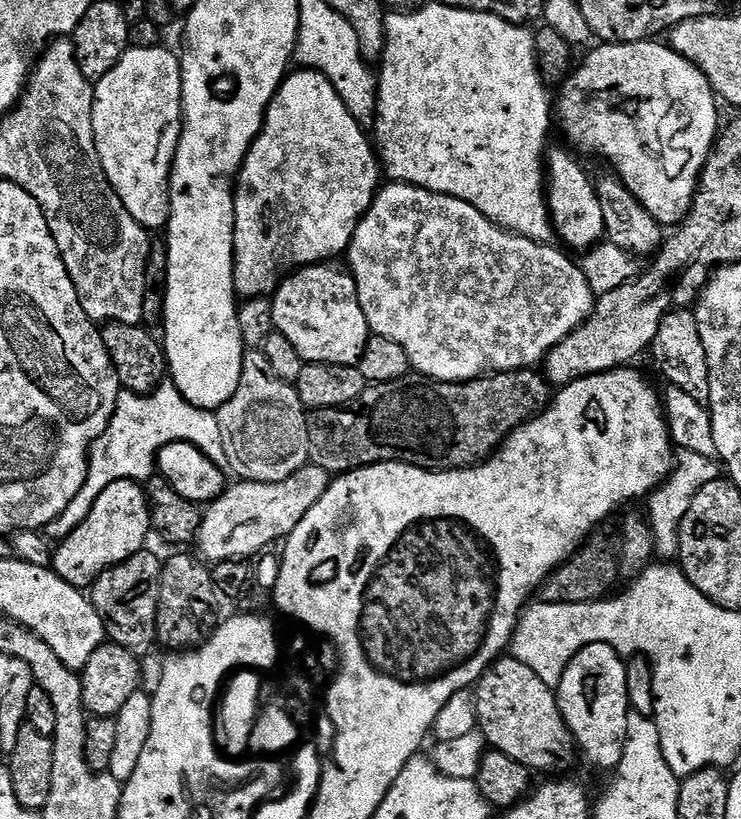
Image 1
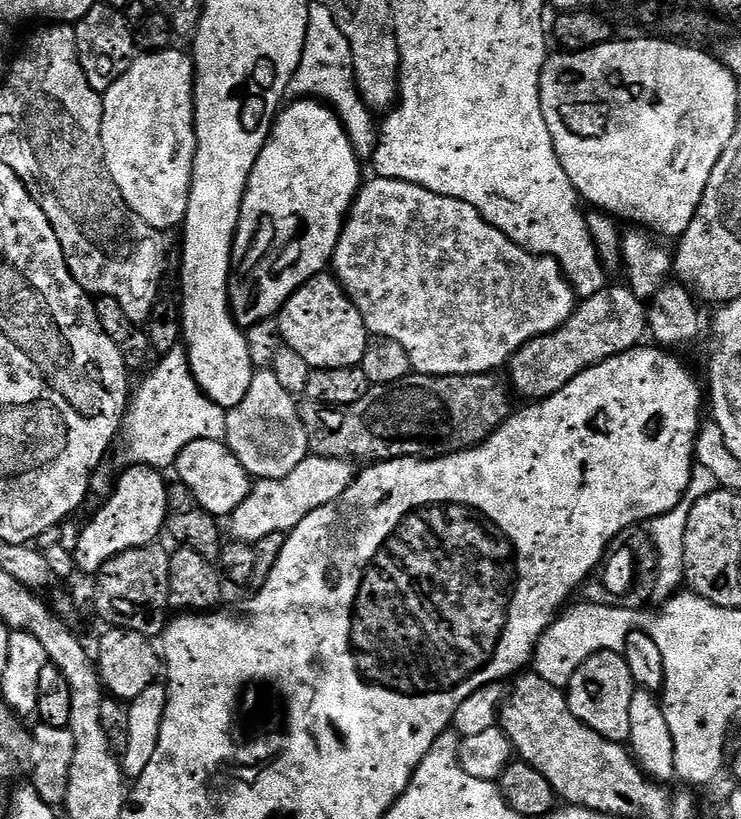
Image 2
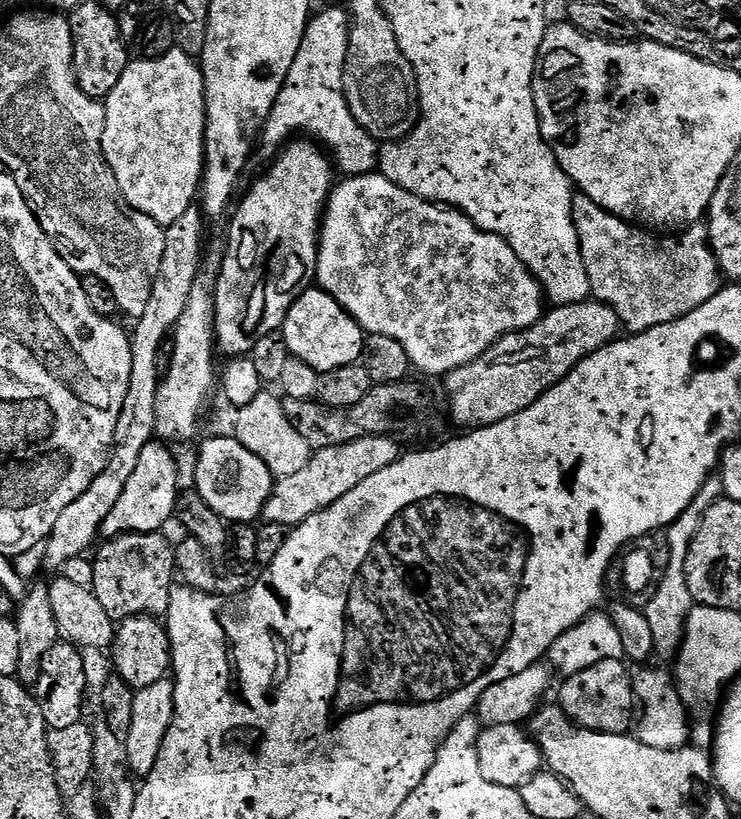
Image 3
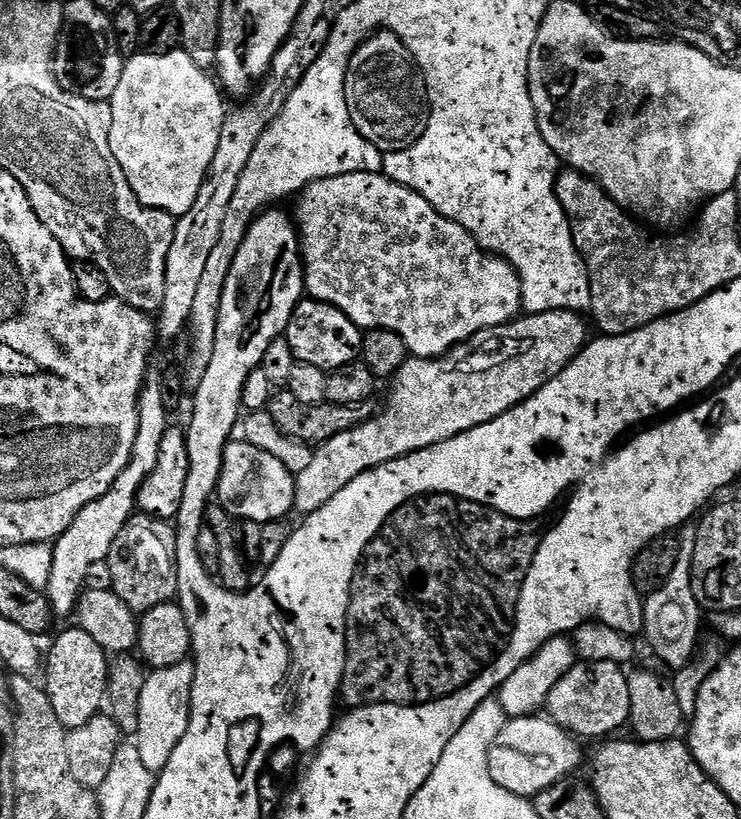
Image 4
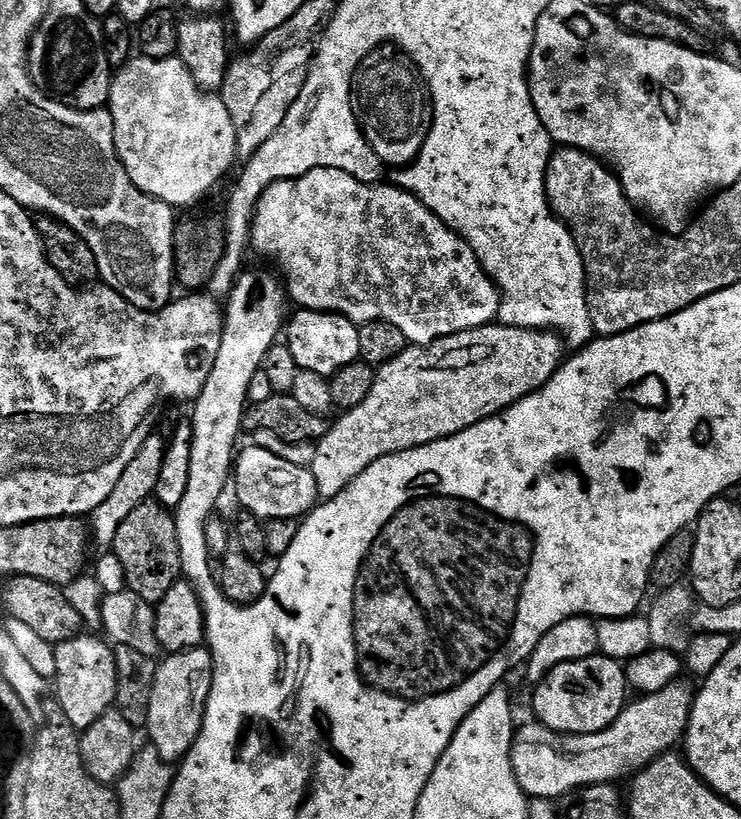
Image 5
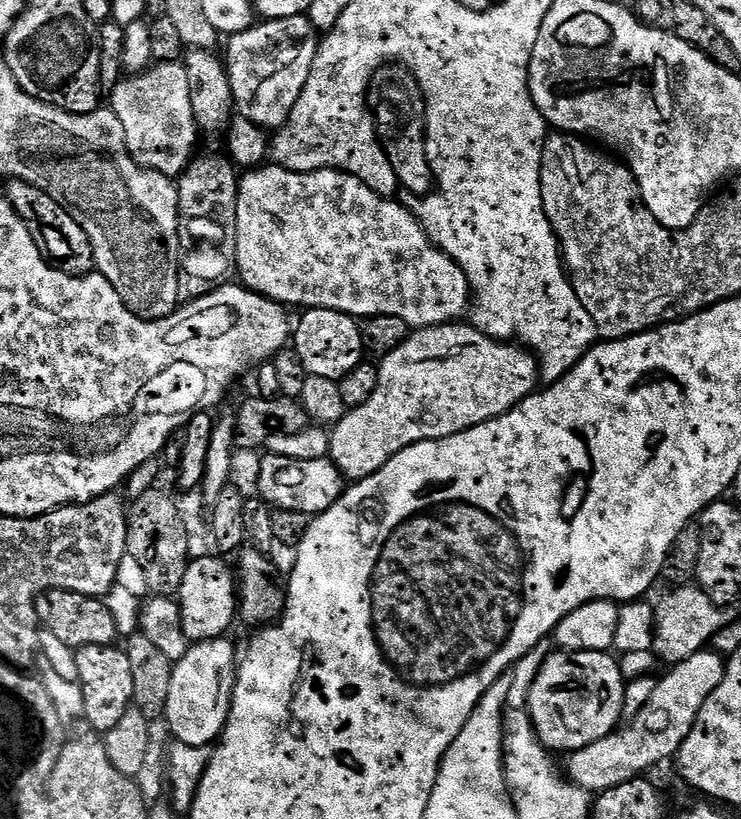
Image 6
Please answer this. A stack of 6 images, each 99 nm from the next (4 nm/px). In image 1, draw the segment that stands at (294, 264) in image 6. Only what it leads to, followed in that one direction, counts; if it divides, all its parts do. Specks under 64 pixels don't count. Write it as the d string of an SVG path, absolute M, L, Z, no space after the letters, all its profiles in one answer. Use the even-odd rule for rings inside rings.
M388 182L377 192L370 210L358 222L354 230L354 238L346 253L346 264L358 286L358 302L362 306L362 314L366 314L369 329L382 338L394 338L402 350L410 358L413 369L419 375L428 376L431 380L445 380L451 384L466 380L475 380L485 374L528 370L536 363L543 361L548 352L558 342L562 342L573 330L592 313L594 293L588 280L584 277L584 269L576 264L564 252L559 252L548 242L540 243L518 236L487 220L470 202L464 202L454 196L441 192L431 192L413 184Z

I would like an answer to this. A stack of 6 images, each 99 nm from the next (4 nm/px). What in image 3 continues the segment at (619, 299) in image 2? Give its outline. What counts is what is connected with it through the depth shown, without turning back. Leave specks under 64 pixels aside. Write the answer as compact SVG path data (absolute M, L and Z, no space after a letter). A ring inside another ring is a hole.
M595 298L580 304L557 307L531 330L514 332L503 343L494 344L480 359L451 373L452 416L465 429L497 424L507 416L526 410L545 390L556 384L581 356L589 356L621 335L618 314Z

